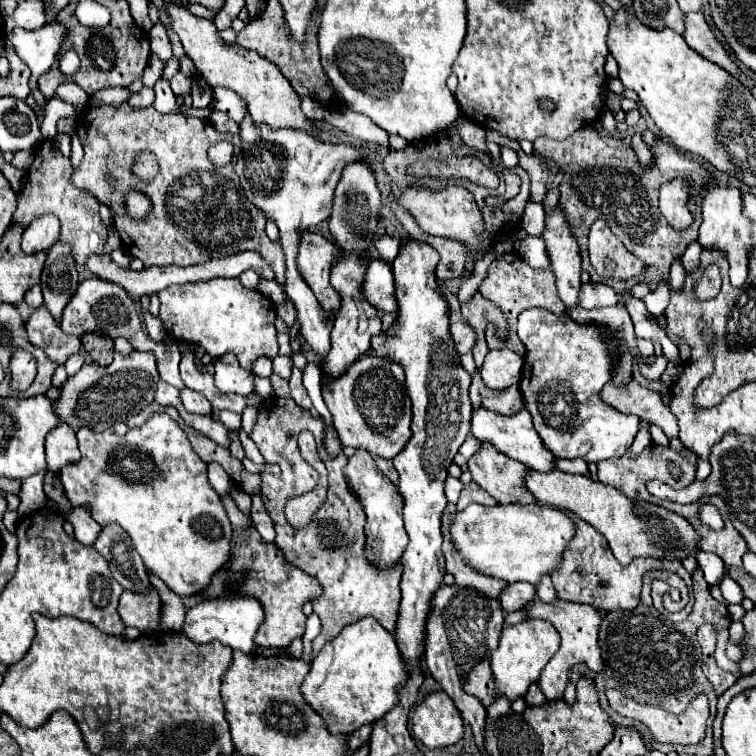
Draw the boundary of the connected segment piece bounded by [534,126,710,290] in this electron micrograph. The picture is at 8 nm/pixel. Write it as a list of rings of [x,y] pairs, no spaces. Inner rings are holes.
[[[586,126],[564,142],[538,138],[534,140],[534,152],[546,160],[552,160],[558,170],[564,172],[564,178],[558,186],[560,208],[580,246],[582,268],[590,274],[594,282],[608,282],[596,274],[588,260],[588,230],[596,220],[606,220],[610,230],[618,236],[618,240],[622,240],[626,250],[638,256],[638,260],[646,266],[646,274],[638,276],[636,282],[648,282],[652,290],[662,278],[666,278],[672,258],[684,254],[686,246],[698,238],[699,226],[702,223],[700,190],[710,184],[710,174],[696,158],[678,150],[676,146],[658,140],[658,144],[652,146],[654,164],[650,166],[650,170],[642,170],[636,162],[632,148],[622,146],[618,136],[608,136],[592,126]],[[674,178],[692,181],[689,196],[695,198],[697,210],[693,214],[692,226],[688,226],[686,230],[674,230],[658,208],[660,186]]]

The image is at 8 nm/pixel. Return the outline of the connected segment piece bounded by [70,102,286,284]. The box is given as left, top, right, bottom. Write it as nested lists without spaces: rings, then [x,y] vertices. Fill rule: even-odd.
[[[128,102],[120,104],[120,106],[88,106],[86,110],[82,110],[76,118],[76,134],[80,136],[82,144],[84,144],[84,160],[78,168],[74,168],[72,172],[72,184],[92,196],[96,196],[102,204],[106,204],[112,214],[114,214],[114,226],[118,224],[118,232],[122,238],[122,246],[126,246],[126,250],[140,258],[144,262],[144,266],[166,266],[166,264],[178,264],[178,266],[192,266],[210,258],[220,258],[220,256],[230,256],[236,252],[244,252],[244,250],[254,250],[258,252],[274,270],[276,274],[276,282],[286,284],[286,262],[284,262],[284,252],[282,246],[278,242],[268,240],[266,232],[264,232],[264,222],[266,216],[262,214],[260,208],[256,208],[246,194],[242,194],[242,186],[238,182],[238,176],[234,172],[234,161],[228,166],[216,168],[210,160],[208,160],[208,146],[218,142],[218,140],[230,140],[234,146],[234,152],[242,151],[241,139],[238,134],[230,134],[230,132],[218,132],[210,120],[200,120],[200,118],[192,118],[192,116],[184,116],[178,112],[170,112],[170,114],[162,114],[158,112],[154,106],[148,108],[134,108]],[[140,152],[150,152],[158,158],[158,174],[156,178],[152,178],[150,182],[140,180],[138,176],[134,176],[132,172],[132,164],[134,164],[134,156]],[[108,182],[114,182],[114,188]],[[126,188],[138,188],[142,192],[146,192],[152,198],[154,210],[152,214],[144,220],[144,222],[134,222],[124,208],[124,192]]]

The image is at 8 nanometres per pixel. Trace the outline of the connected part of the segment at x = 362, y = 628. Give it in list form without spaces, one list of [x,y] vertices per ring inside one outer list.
[[[362,618],[354,624],[348,624],[346,628],[342,628],[342,632],[334,640],[326,642],[326,646],[312,660],[310,672],[304,678],[300,692],[302,692],[304,700],[310,704],[310,708],[320,718],[324,718],[330,734],[352,734],[354,730],[358,730],[366,724],[374,724],[388,710],[394,708],[394,704],[398,702],[394,688],[398,684],[404,684],[406,678],[408,678],[408,674],[406,674],[406,668],[404,668],[404,662],[402,662],[394,636],[388,630],[384,630],[374,618]]]

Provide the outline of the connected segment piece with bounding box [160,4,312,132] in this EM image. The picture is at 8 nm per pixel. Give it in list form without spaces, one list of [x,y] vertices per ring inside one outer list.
[[[164,4],[160,10],[164,10],[170,16],[170,30],[180,36],[180,42],[186,50],[186,56],[194,62],[196,70],[200,76],[210,84],[210,86],[224,86],[234,92],[238,92],[250,108],[250,116],[254,124],[266,124],[270,130],[280,130],[280,128],[302,128],[302,130],[312,130],[312,122],[304,118],[300,112],[300,100],[290,86],[288,78],[274,66],[274,62],[258,56],[254,50],[246,50],[238,44],[226,44],[220,38],[218,28],[214,22],[204,20],[194,16],[188,8],[176,6],[176,4]]]

